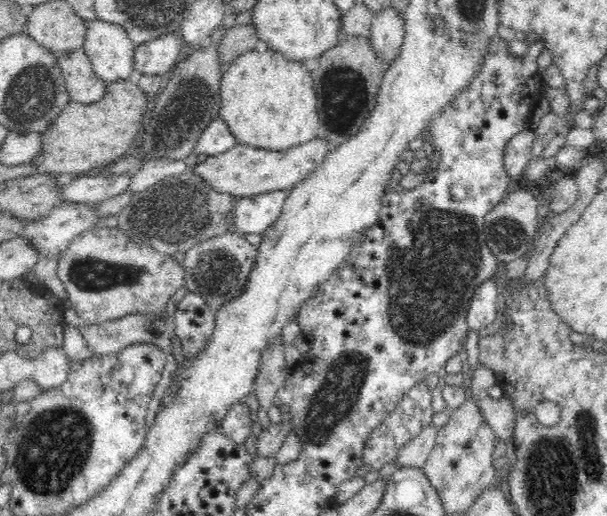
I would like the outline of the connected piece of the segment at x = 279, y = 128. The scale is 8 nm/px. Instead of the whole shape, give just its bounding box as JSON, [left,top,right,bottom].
[220,49,320,151]

